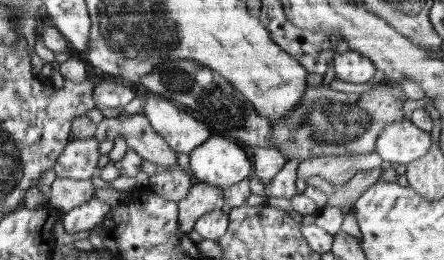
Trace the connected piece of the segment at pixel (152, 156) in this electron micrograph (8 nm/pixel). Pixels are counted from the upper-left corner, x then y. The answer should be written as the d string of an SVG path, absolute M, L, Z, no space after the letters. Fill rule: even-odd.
M135 114L124 116L124 119L118 117L104 118L97 124L95 130L95 139L98 142L104 140L114 140L116 137L123 136L128 148L134 149L143 160L156 165L159 170L176 169L178 167L178 153L162 138L150 125L150 119L144 114Z

